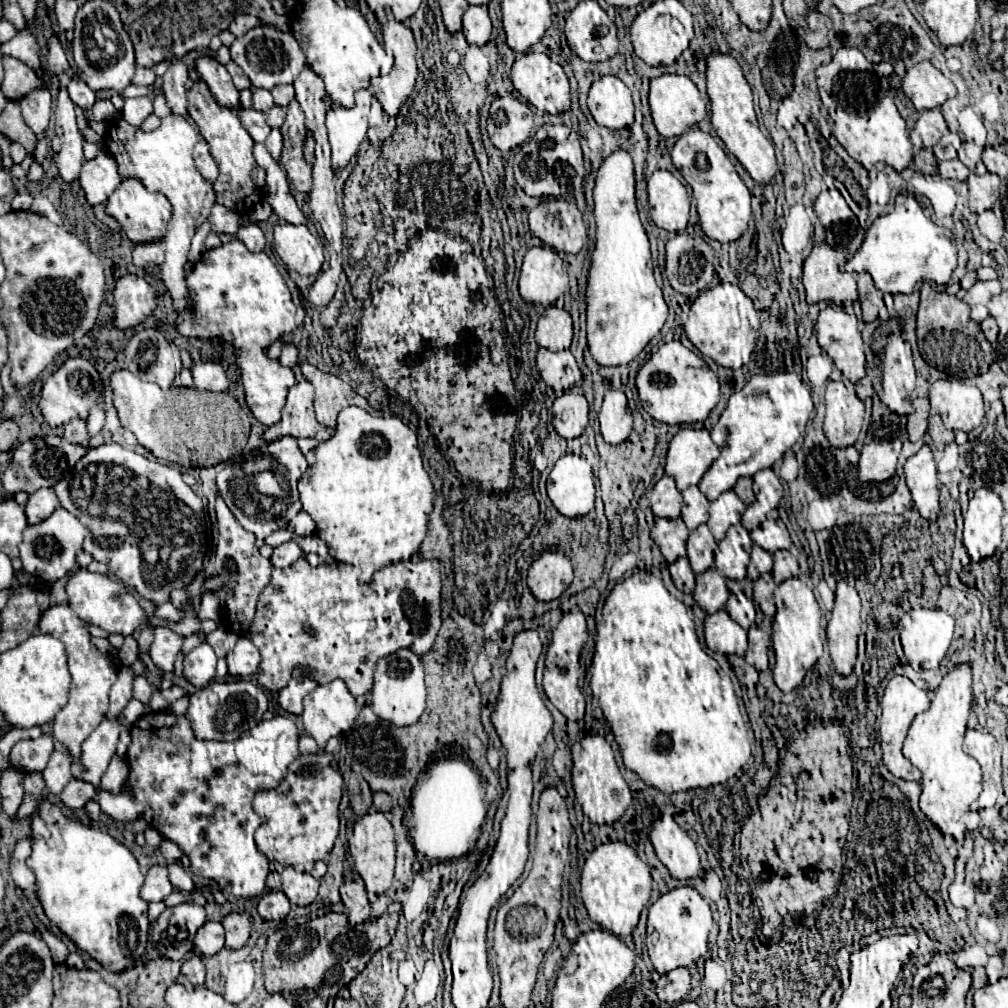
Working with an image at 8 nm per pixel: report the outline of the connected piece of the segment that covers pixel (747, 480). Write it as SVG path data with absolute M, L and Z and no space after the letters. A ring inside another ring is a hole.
M750 476L738 478L738 482L736 482L736 486L734 486L734 492L740 496L740 500L744 500L744 504L752 504L752 500L754 500L752 478L750 478Z

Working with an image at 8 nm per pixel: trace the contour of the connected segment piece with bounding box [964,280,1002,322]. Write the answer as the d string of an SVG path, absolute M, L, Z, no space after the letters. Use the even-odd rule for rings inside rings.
M990 280L990 282L976 282L964 296L964 302L970 306L972 310L972 320L982 322L984 318L988 318L988 302L992 296L1000 294L1000 282L998 280Z

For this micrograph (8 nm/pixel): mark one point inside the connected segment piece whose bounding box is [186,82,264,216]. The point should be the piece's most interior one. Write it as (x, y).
(230, 145)

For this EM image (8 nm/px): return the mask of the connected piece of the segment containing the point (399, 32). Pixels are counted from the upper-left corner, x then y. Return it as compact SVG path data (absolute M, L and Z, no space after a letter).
M390 8L385 9L387 16L387 23L382 27L383 34L383 47L385 50L392 52L394 57L394 68L390 70L388 76L384 78L372 78L372 90L374 90L374 96L378 98L378 102L382 104L384 112L390 114L390 116L396 116L402 102L410 96L410 92L414 90L414 82L418 78L418 68L416 68L416 44L414 44L414 36L412 36L412 30L408 26L404 26L402 22L394 20L394 15Z

